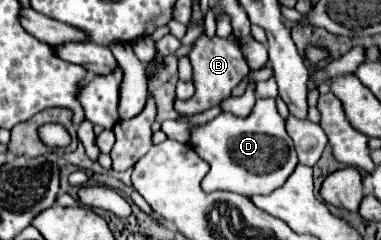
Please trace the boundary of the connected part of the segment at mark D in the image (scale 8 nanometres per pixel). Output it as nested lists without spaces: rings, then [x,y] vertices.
[[[258,99],[252,113],[244,119],[220,113],[210,123],[192,131],[190,145],[210,165],[210,171],[202,181],[204,191],[224,189],[246,197],[268,195],[284,185],[298,165],[292,139],[284,129],[282,117],[278,115],[276,99]]]

